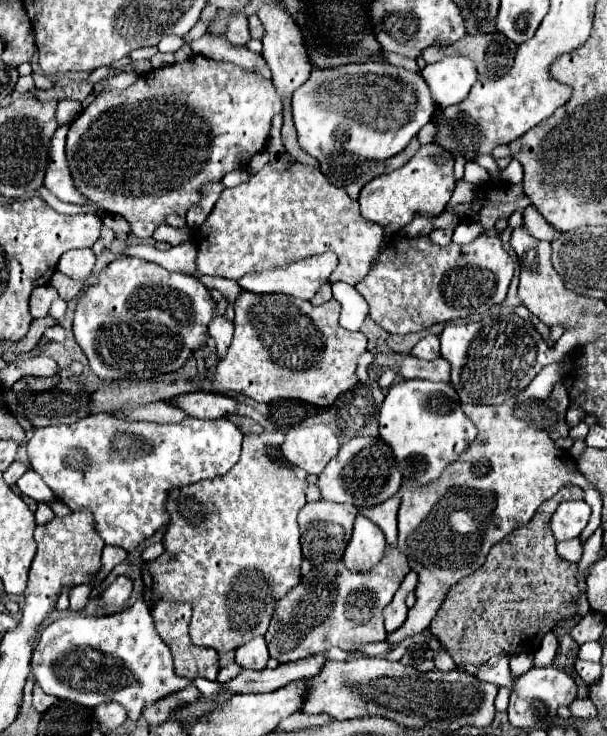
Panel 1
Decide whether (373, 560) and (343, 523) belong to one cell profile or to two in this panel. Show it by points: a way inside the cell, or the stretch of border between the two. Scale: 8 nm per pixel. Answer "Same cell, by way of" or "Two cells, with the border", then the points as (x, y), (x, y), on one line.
Two cells, with the border (342, 560), (345, 550), (347, 549), (349, 542), (351, 541), (351, 536), (354, 530), (354, 523), (356, 517), (360, 513)

